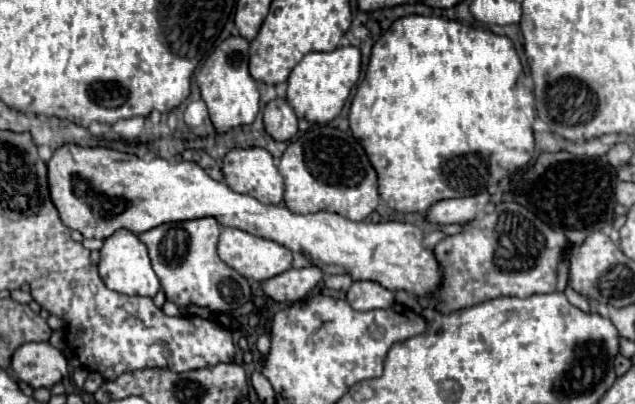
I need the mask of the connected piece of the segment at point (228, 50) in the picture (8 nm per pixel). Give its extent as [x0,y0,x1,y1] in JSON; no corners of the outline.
[195,36,259,132]

